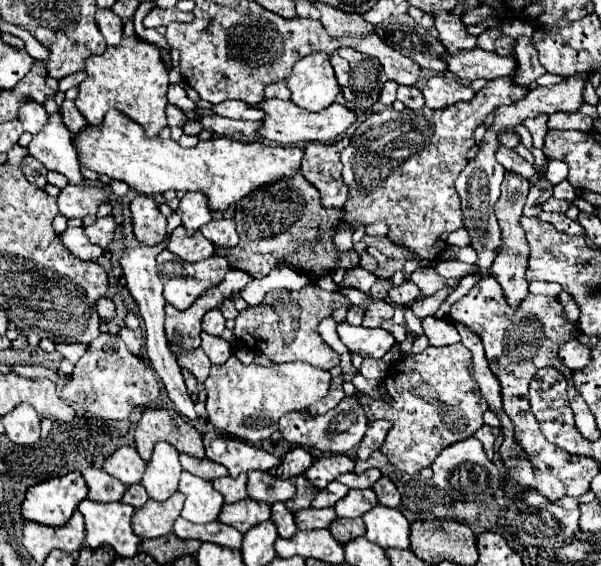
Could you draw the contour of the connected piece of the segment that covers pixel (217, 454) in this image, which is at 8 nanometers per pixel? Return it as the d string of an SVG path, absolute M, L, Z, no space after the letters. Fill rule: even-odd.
M207 432L203 434L203 446L209 460L223 464L229 470L229 476L239 476L241 472L261 470L267 472L275 468L281 460L261 448L255 448L243 440L229 438L223 434Z

